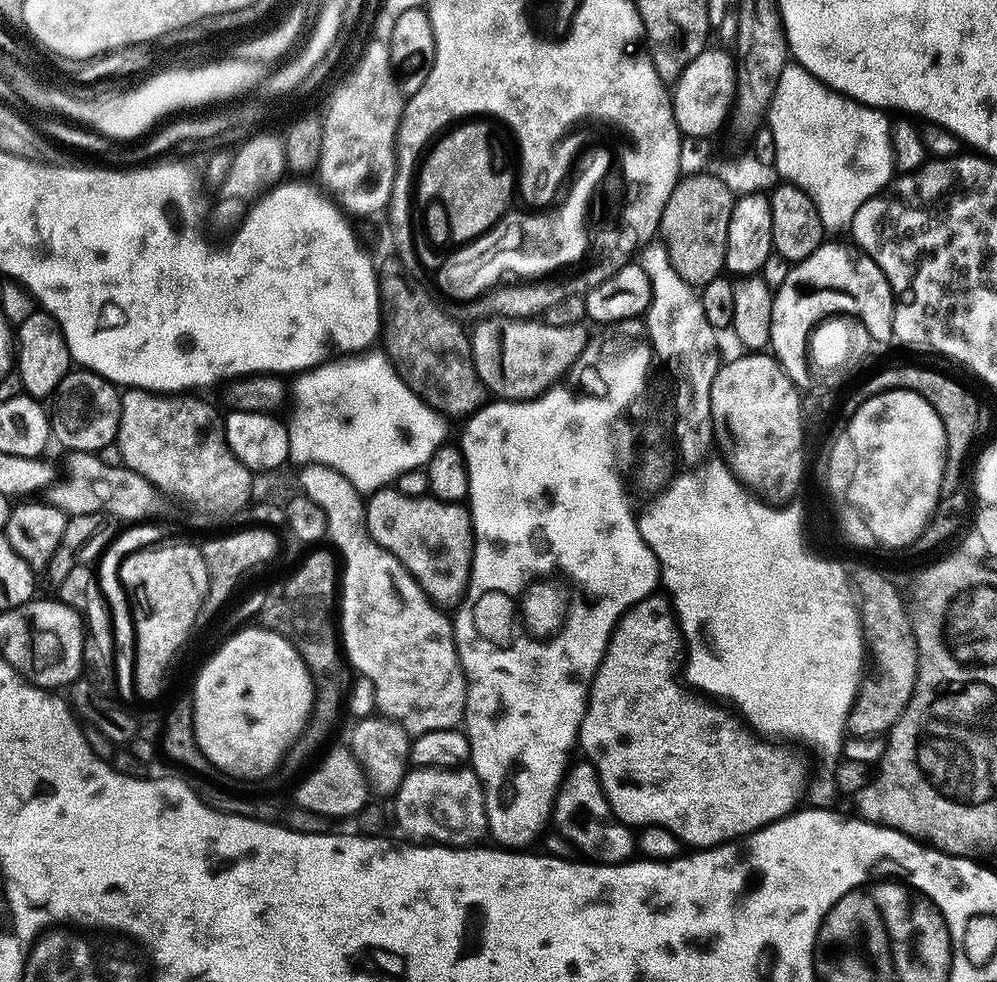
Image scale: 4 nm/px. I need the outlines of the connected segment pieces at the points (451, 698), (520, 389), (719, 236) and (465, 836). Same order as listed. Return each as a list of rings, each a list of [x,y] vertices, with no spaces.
[[[321,464],[301,467],[299,472],[303,495],[314,498],[314,502],[322,506],[328,527],[327,539],[336,543],[335,551],[342,561],[342,591],[338,596],[342,652],[359,675],[370,678],[379,715],[402,725],[409,734],[457,727],[464,718],[464,693],[468,686],[458,658],[453,621],[449,617],[447,620],[444,617],[447,615],[428,599],[406,566],[374,542],[364,513],[365,497],[345,476]]]
[[[485,318],[473,328],[476,329],[471,329],[470,343],[472,361],[476,367],[478,378],[493,397],[506,400],[534,400],[549,388],[557,387],[563,381],[560,379],[563,376],[565,379],[571,373],[572,367],[576,365],[576,359],[580,357],[590,339],[590,332],[587,332],[587,327],[584,324],[550,326],[536,318],[508,320],[507,323],[500,318]]]
[[[707,171],[695,175],[685,175],[674,186],[674,194],[666,201],[666,210],[662,210],[659,239],[669,255],[670,266],[681,275],[688,284],[702,286],[725,271],[724,259],[728,243],[726,234],[730,230],[730,214],[734,203],[734,194],[714,174]]]
[[[461,766],[458,768],[418,768],[413,767],[404,776],[400,788],[394,793],[394,801],[396,800],[396,812],[394,808],[394,820],[400,823],[400,828],[405,832],[407,839],[412,842],[431,842],[433,844],[443,844],[445,846],[472,846],[486,836],[488,832],[488,819],[486,818],[486,806],[484,805],[484,787],[480,784],[480,779],[476,777],[476,773],[471,767]]]

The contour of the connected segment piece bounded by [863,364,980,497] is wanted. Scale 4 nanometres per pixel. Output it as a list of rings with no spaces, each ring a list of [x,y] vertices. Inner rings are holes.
[[[900,364],[897,368],[884,368],[876,372],[864,384],[865,397],[877,396],[879,392],[894,388],[904,388],[907,392],[917,392],[930,406],[944,427],[948,455],[944,462],[944,477],[940,487],[941,497],[961,491],[960,475],[964,472],[964,459],[972,448],[972,439],[976,436],[976,427],[980,424],[980,404],[976,396],[964,384],[959,384],[952,376],[944,372],[935,372],[932,368],[919,368],[916,364]]]

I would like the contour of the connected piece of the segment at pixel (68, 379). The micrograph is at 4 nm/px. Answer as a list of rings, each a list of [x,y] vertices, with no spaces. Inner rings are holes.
[[[69,370],[54,393],[56,405],[50,408],[50,423],[55,443],[57,440],[68,452],[90,452],[93,454],[98,454],[102,450],[102,446],[115,444],[120,425],[121,395],[121,389],[117,385],[110,383],[106,378],[102,378],[97,372]]]

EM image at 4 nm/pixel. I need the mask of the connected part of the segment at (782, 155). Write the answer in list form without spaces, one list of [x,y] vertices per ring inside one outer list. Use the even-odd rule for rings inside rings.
[[[785,64],[766,113],[766,127],[774,134],[775,168],[781,181],[798,186],[810,194],[810,202],[818,206],[818,218],[822,218],[825,233],[851,229],[858,206],[862,206],[862,202],[871,196],[883,192],[892,183],[892,126],[889,117],[884,116],[887,115],[881,109],[860,104],[828,88],[801,64]]]

